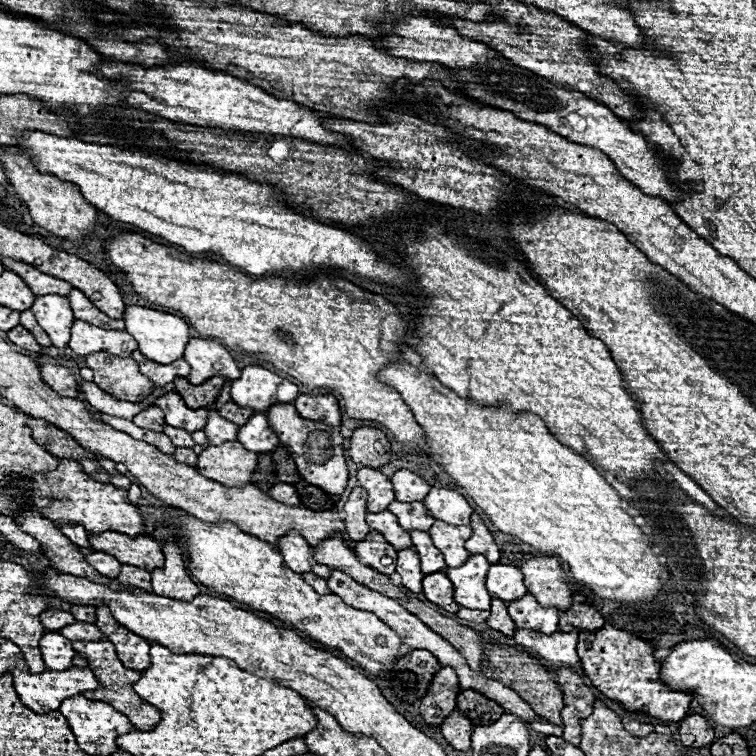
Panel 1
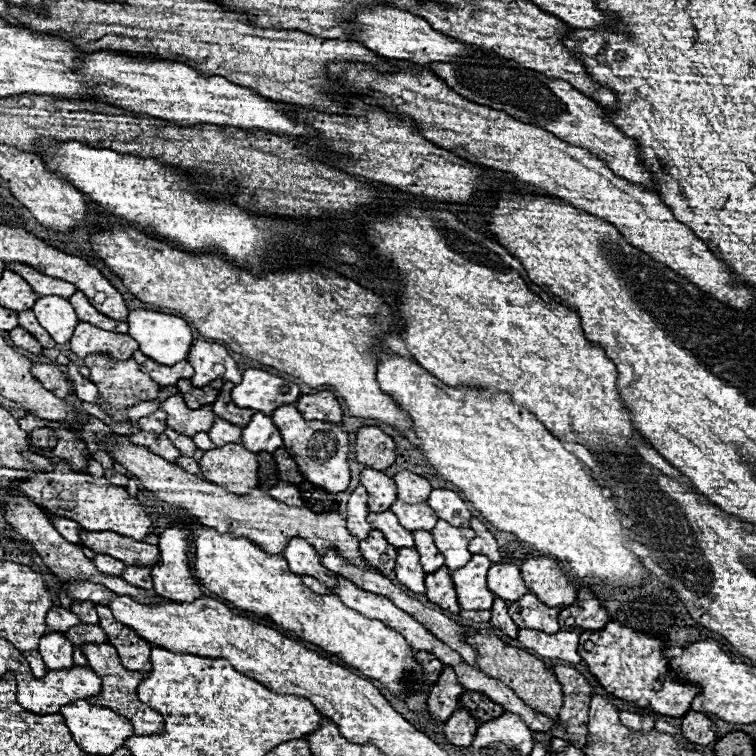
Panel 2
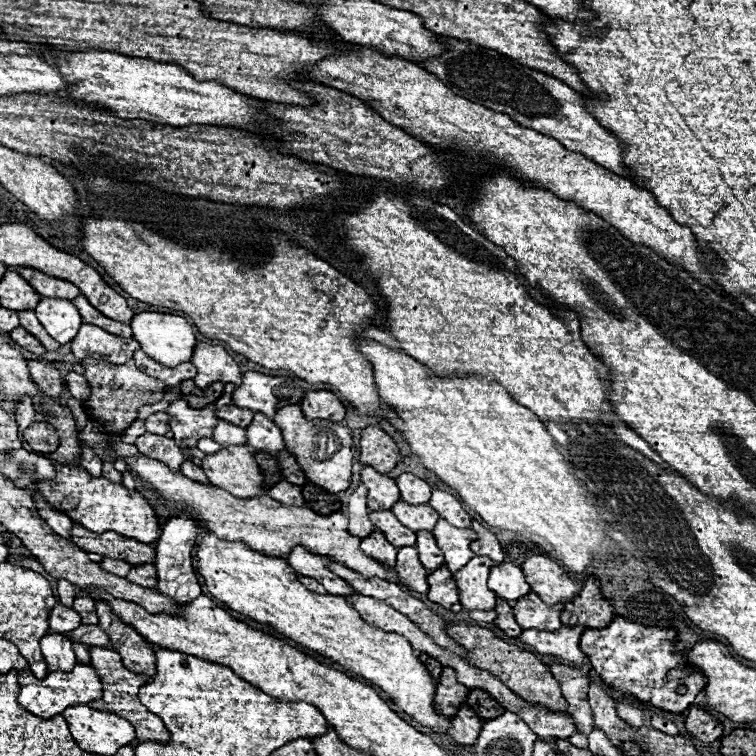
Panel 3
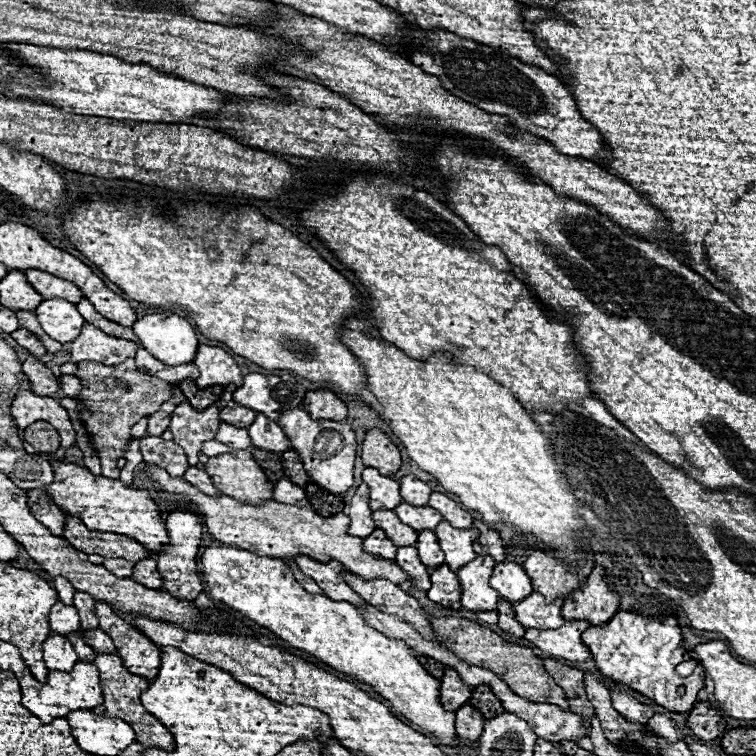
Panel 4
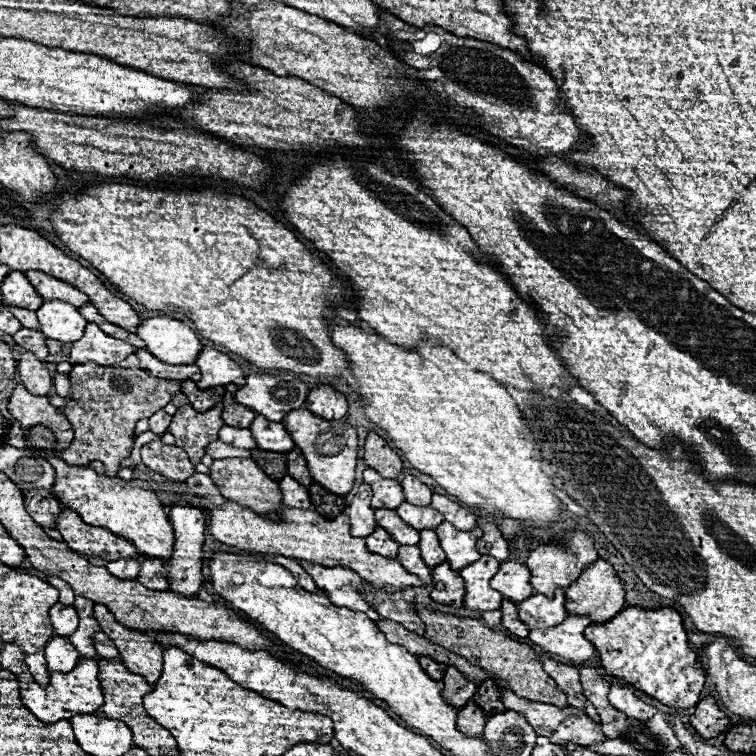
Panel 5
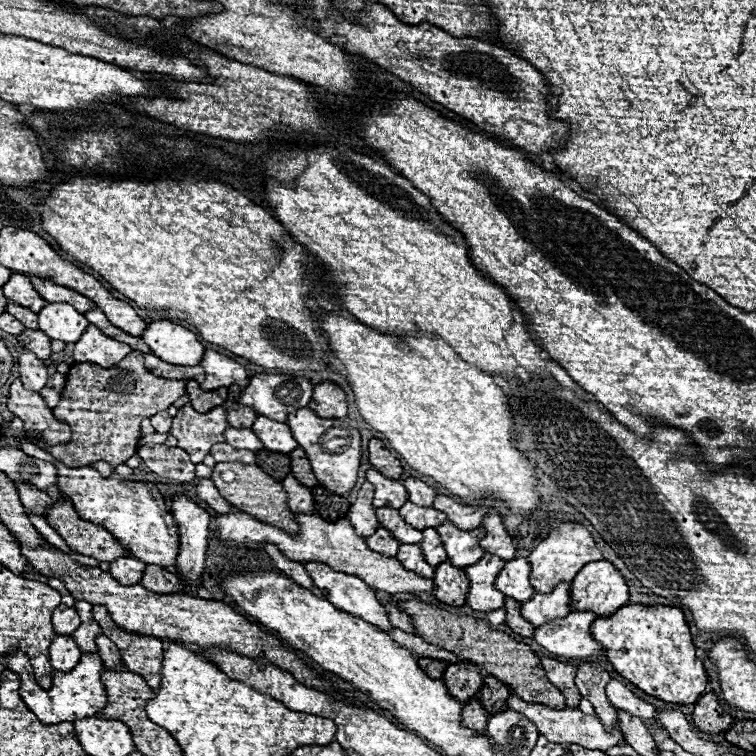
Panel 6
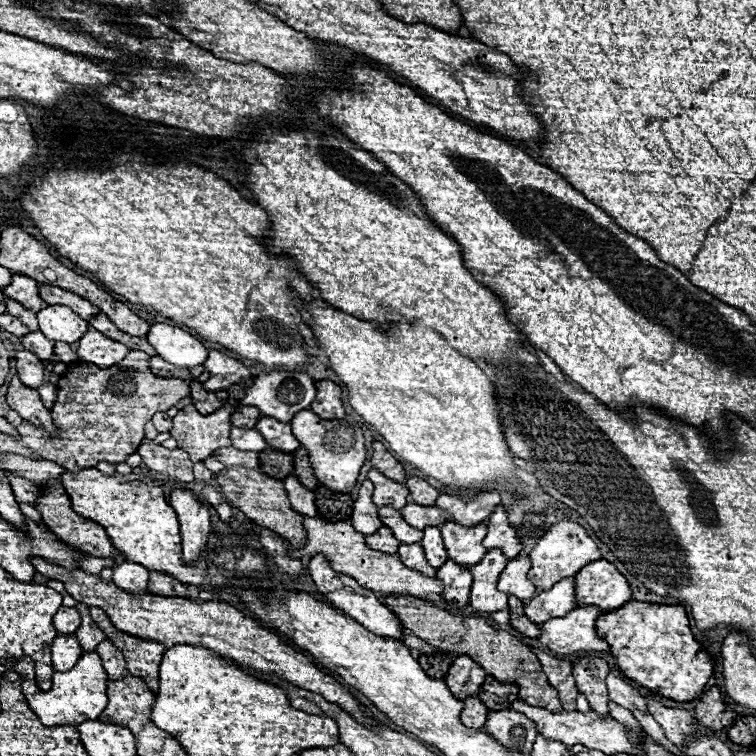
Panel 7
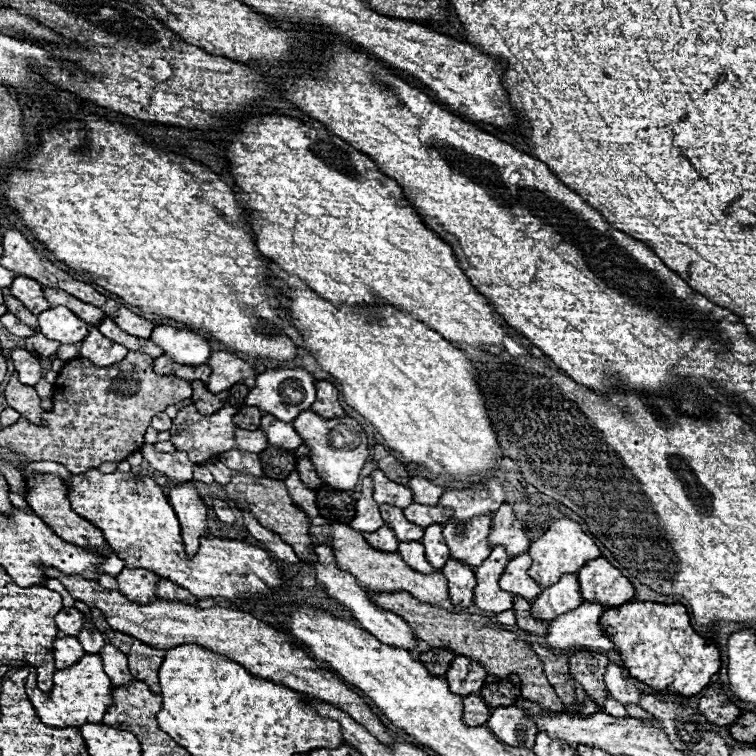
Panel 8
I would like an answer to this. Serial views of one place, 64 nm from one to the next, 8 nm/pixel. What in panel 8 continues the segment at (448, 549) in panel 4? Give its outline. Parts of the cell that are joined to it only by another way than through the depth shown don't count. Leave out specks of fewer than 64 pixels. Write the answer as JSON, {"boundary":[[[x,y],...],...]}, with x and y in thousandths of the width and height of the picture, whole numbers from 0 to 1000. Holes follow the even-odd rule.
{"boundary":[[[638,680],[619,690],[595,685],[587,693],[587,712],[598,738],[622,749],[635,749],[646,738],[646,730],[651,730],[646,720],[648,698],[651,680]]]}

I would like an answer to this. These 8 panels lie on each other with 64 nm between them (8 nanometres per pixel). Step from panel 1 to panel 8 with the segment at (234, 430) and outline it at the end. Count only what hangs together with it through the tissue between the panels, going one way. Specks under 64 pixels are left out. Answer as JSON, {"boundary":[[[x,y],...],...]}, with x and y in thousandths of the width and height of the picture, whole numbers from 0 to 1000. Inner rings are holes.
{"boundary":[[[312,569],[312,590],[315,595],[344,601],[354,590],[354,579],[344,569]]]}

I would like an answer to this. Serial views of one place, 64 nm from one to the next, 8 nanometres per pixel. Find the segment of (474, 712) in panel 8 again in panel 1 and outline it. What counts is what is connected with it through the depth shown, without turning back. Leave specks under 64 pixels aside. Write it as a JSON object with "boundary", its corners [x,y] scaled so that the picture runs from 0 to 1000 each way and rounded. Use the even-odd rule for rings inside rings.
{"boundary":[[[601,939],[601,942],[585,955],[585,971],[587,971],[587,976],[590,976],[603,992],[622,992],[624,966],[627,966],[627,958],[624,958],[608,939]]]}

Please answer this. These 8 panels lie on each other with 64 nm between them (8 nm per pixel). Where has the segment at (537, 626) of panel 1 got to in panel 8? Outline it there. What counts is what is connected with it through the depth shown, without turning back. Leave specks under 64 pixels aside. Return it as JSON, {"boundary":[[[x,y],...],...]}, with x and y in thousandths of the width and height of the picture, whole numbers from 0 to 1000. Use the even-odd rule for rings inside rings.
{"boundary":[[[746,759],[735,772],[717,780],[712,791],[701,796],[704,815],[712,820],[730,823],[735,815],[754,810],[757,804],[765,804],[772,796],[765,762],[762,759]]]}

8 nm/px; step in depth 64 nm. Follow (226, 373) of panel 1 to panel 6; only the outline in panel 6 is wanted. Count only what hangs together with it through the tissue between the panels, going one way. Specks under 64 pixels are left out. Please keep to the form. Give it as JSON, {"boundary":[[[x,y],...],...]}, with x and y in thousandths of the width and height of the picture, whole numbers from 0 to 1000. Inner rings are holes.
{"boundary":[[[272,463],[265,484],[272,489],[272,503],[265,508],[265,513],[294,513],[307,508],[315,508],[320,513],[328,511],[331,497],[323,484],[291,466]]]}

